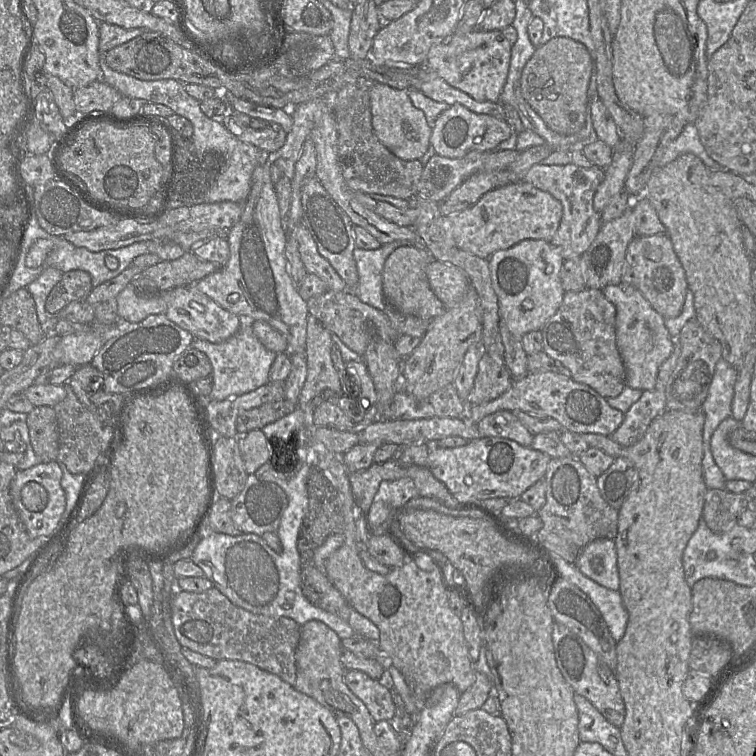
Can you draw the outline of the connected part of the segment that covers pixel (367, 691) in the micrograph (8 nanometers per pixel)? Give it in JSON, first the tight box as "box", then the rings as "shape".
{"box":[344,670,396,722],"shape":[[[347,670],[344,674],[344,682],[364,703],[375,722],[391,721],[394,718],[396,707],[388,683],[374,680],[358,670]]]}

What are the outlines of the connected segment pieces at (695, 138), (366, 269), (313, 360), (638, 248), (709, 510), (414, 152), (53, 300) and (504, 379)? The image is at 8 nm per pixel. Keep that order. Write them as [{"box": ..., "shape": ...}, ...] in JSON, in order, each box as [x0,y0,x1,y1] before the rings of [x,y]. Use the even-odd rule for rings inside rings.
[{"box":[657,123,728,171],"shape":[[[694,123],[686,124],[680,135],[666,147],[657,168],[662,167],[675,160],[680,155],[687,153],[697,156],[711,171],[728,171],[712,160],[708,155],[700,141],[698,130]]]},{"box":[352,241,414,311],"shape":[[[393,241],[374,250],[355,247],[353,256],[358,272],[358,284],[352,289],[365,304],[380,311],[386,309],[386,300],[382,291],[382,273],[390,254],[399,247],[414,245],[405,241]]]},{"box":[298,315,342,406],"shape":[[[311,315],[307,318],[305,383],[298,399],[298,406],[310,405],[312,399],[322,390],[333,390],[342,395],[338,373],[331,359],[333,345],[331,333]]]},{"box":[622,234,688,318],"shape":[[[667,234],[635,236],[626,250],[622,282],[639,290],[654,310],[664,318],[680,315],[688,284],[685,270]]]},{"box":[702,489,750,534],"shape":[[[707,489],[702,518],[714,533],[722,534],[738,525],[741,514],[750,507],[745,493]]]},{"box":[369,82,432,160],"shape":[[[376,82],[369,88],[372,127],[380,142],[402,160],[420,160],[430,147],[432,128],[424,112],[416,108],[407,90]]]},{"box":[46,270,92,315],"shape":[[[71,270],[65,272],[47,297],[46,311],[56,315],[71,302],[86,300],[92,289],[91,276],[86,271]]]},{"box":[464,350,513,405],"shape":[[[483,350],[473,388],[464,402],[479,405],[492,401],[506,392],[513,380],[504,358],[493,359]]]}]

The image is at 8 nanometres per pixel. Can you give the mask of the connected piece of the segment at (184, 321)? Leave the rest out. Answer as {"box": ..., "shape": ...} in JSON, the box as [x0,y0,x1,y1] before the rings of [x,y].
{"box":[165,285,241,343],"shape":[[[194,285],[169,290],[167,301],[168,308],[165,313],[167,318],[190,332],[194,338],[221,343],[236,334],[241,327],[241,319],[237,315],[219,306],[214,300],[196,289]]]}

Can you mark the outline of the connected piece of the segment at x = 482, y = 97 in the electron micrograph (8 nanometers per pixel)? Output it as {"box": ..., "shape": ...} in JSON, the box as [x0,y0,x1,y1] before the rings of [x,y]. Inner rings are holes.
{"box":[425,28,511,102],"shape":[[[476,28],[468,33],[455,31],[447,40],[430,48],[425,66],[477,101],[500,102],[509,72],[511,46],[499,30],[481,31]]]}

